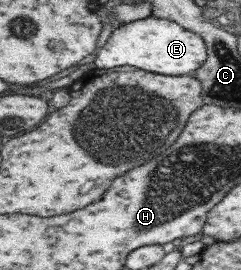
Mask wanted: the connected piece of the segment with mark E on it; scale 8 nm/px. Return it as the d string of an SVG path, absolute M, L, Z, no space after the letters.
M147 17L121 23L112 32L107 43L99 49L96 68L107 70L115 67L137 67L147 72L167 76L193 74L207 59L207 46L201 36L183 28L175 21L159 17Z

